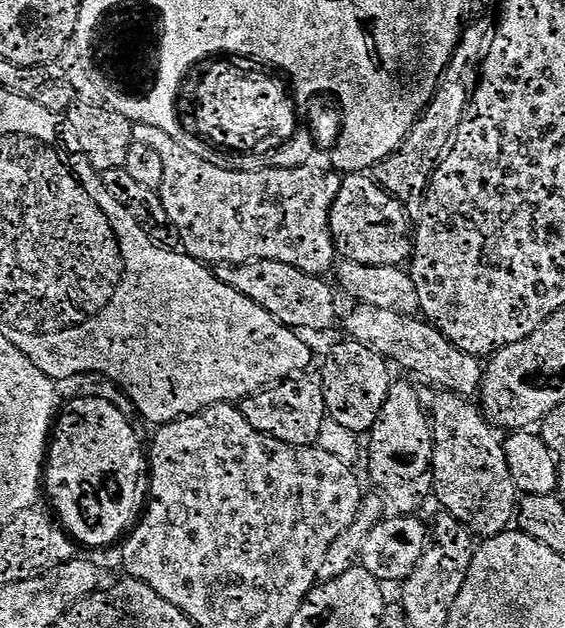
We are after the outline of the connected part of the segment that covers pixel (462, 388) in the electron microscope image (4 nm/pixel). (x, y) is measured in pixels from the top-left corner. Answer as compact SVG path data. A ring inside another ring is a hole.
M358 304L356 308L357 310L345 321L345 329L349 332L346 334L352 340L357 341L360 345L370 346L394 366L402 365L407 372L418 373L419 376L426 377L431 384L441 385L437 387L440 387L444 392L456 393L458 397L469 399L480 390L483 376L482 362L478 358L472 357L469 353L459 351L459 347L455 347L453 341L447 340L432 323L417 315L408 317L402 313L383 311L379 307L371 307L370 305Z

